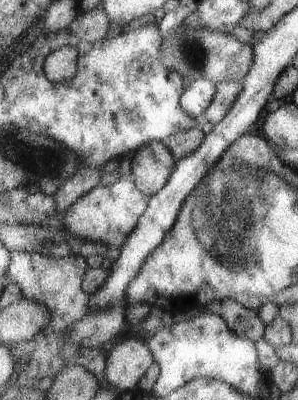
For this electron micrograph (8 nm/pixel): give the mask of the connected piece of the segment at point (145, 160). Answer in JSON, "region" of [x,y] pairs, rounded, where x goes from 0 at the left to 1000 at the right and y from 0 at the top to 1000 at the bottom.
{"region":[[[503,353],[456,380],[446,438],[463,468],[517,493],[564,463],[597,400],[547,353]]]}

